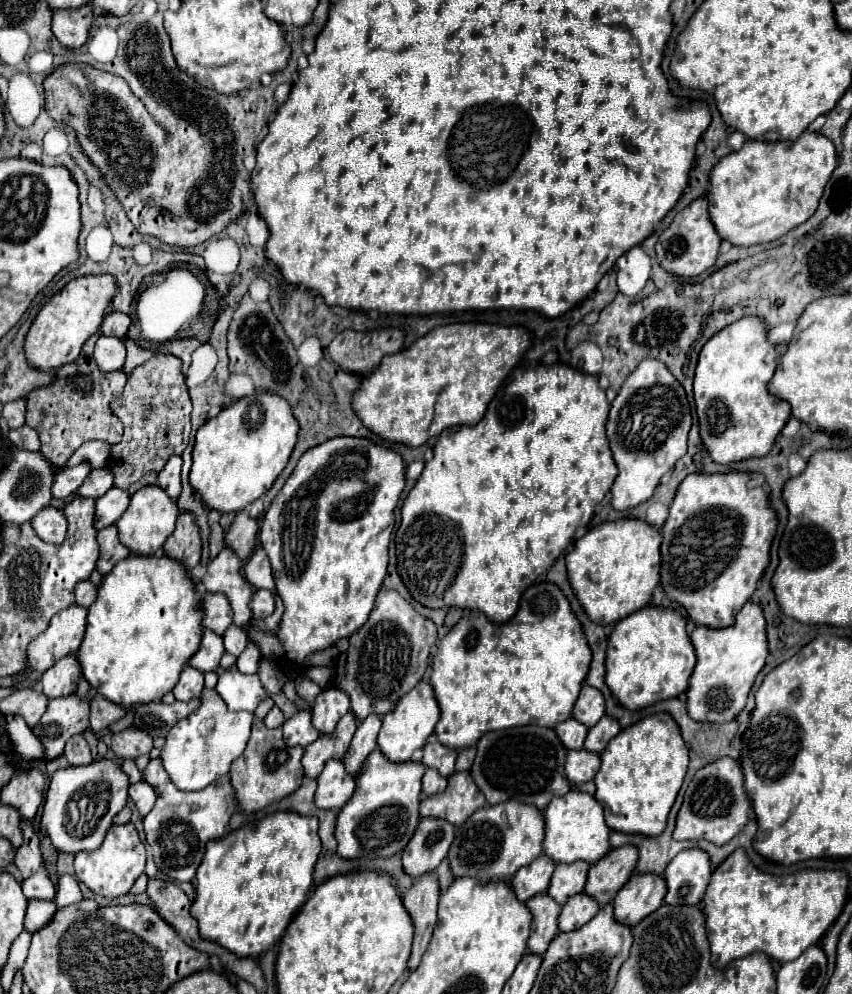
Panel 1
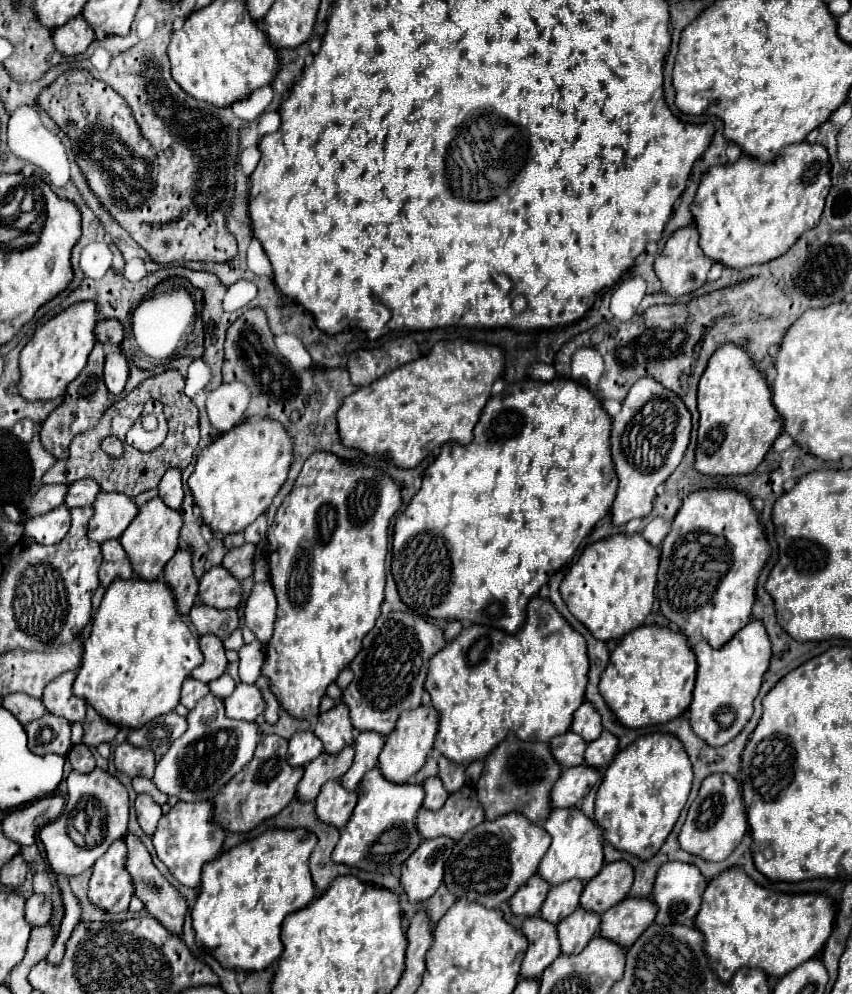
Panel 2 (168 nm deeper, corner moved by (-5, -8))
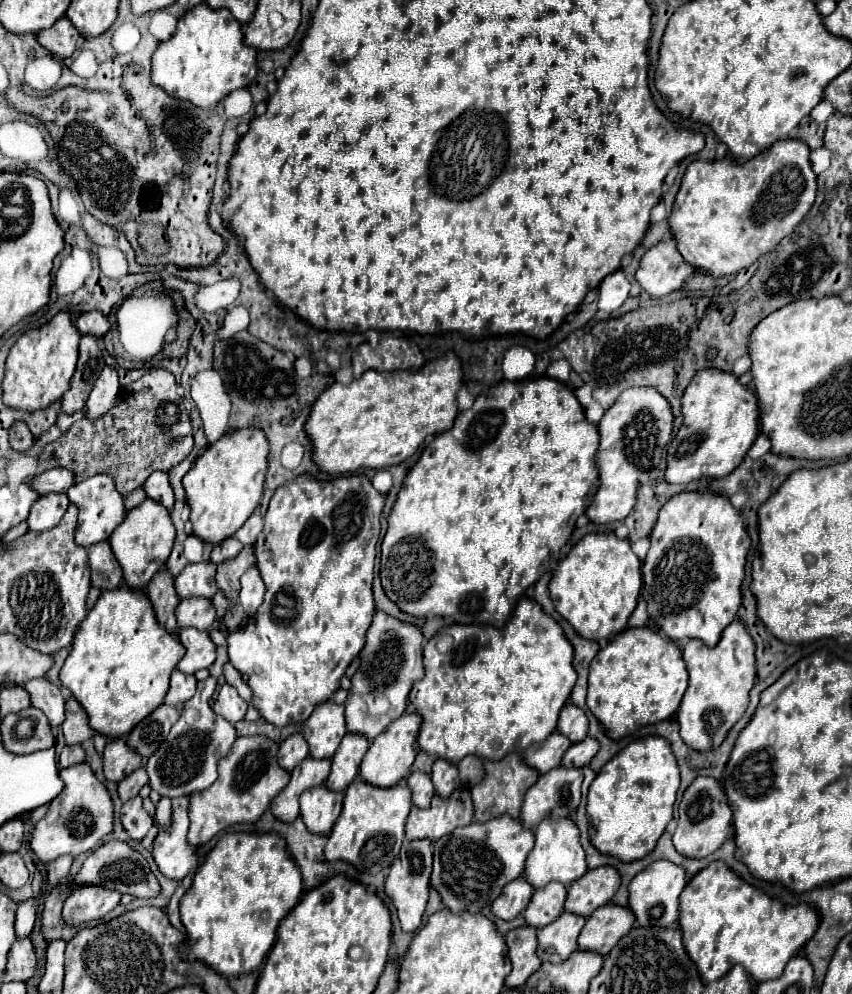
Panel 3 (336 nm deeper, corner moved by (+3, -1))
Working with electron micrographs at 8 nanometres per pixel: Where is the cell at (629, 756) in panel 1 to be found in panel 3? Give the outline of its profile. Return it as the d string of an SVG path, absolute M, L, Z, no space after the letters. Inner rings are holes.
M645 737L629 743L595 777L587 795L587 817L591 843L621 861L643 859L667 823L673 819L673 803L679 789L679 771L667 739Z

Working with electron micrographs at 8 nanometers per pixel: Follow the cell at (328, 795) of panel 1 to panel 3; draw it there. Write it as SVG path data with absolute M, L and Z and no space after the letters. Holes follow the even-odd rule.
M325 785L313 787L301 795L301 817L309 831L329 835L343 807L343 793L329 791Z

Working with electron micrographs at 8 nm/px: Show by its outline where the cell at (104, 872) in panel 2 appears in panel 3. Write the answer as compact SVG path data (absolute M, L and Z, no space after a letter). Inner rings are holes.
M79 887L63 903L63 923L79 927L93 919L105 917L121 901L121 893L103 887Z

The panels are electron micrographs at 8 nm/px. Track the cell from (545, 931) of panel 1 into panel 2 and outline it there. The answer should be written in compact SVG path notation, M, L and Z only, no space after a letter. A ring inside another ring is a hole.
M541 916L525 918L521 932L529 940L529 948L521 966L523 978L539 978L543 970L561 954L557 926Z

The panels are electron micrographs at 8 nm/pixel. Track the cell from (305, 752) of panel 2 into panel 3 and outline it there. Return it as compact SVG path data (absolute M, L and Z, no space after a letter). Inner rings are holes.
M295 733L291 737L287 737L283 743L279 743L279 765L285 769L285 771L293 771L293 767L297 763L301 763L305 757L309 755L309 747L303 739L301 733Z

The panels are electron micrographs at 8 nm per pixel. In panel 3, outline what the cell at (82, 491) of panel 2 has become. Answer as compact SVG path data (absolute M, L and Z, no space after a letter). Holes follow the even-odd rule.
M53 467L43 471L41 475L33 477L29 481L29 485L39 493L39 495L47 495L47 493L61 493L67 491L71 485L75 485L73 481L73 473L63 469L63 467Z

